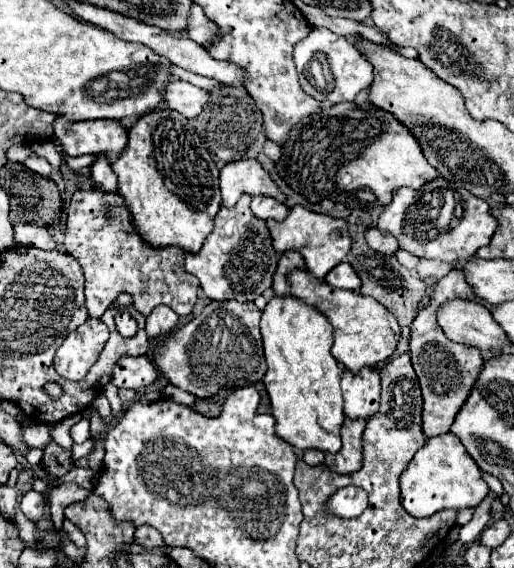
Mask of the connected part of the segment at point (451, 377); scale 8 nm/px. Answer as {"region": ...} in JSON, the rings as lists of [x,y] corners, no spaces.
{"region":[[[451,271],[439,283],[435,285],[435,293],[429,301],[429,305],[417,313],[415,321],[411,323],[411,361],[413,369],[419,377],[421,393],[423,393],[423,435],[425,437],[437,437],[441,433],[447,433],[457,411],[461,409],[461,403],[465,403],[465,395],[469,393],[469,387],[473,387],[473,379],[477,379],[477,371],[481,369],[483,357],[475,347],[465,347],[459,343],[453,343],[445,337],[441,327],[437,325],[437,317],[433,315],[433,307],[437,303],[445,303],[445,299],[471,299],[469,287],[461,283],[461,275],[457,271]]]}

